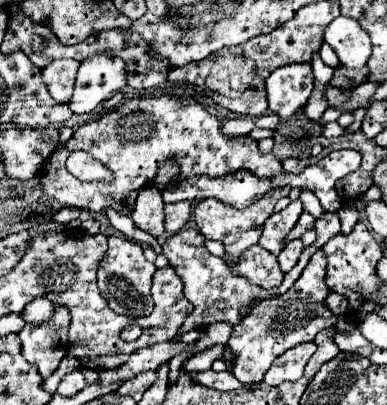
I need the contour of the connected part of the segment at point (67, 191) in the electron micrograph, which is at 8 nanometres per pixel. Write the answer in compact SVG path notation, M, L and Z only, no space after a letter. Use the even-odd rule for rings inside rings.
M161 95L161 97L145 97L145 99L127 101L127 105L117 107L113 113L105 113L97 121L89 121L81 125L73 133L69 143L47 159L47 171L41 171L39 179L41 179L43 191L49 197L57 199L61 205L79 207L79 209L87 209L95 213L105 213L107 207L113 207L121 215L129 215L129 209L123 203L123 197L133 189L151 185L159 163L165 159L177 159L177 163L181 165L181 179L193 177L193 175L223 177L223 175L245 169L261 179L273 179L273 187L279 187L279 189L307 187L317 195L325 211L339 211L341 201L337 197L335 183L341 177L349 175L351 171L359 169L361 165L361 155L357 151L341 149L341 151L329 153L327 157L321 159L321 163L307 167L299 175L287 175L273 153L269 155L259 153L257 141L249 137L227 139L221 133L221 121L209 115L195 99ZM73 151L87 151L93 159L101 161L113 173L113 181L85 183L73 177L65 169L65 161L69 153Z

